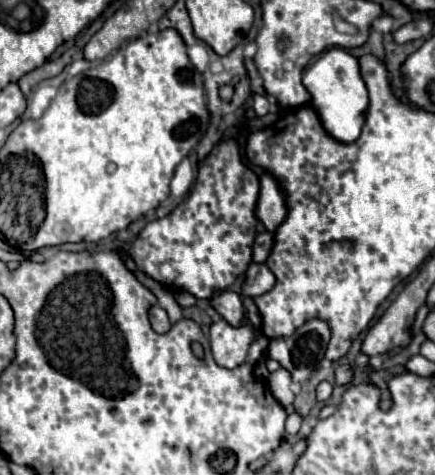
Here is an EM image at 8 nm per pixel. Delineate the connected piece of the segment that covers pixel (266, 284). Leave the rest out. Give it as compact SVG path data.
M251 264L249 270L245 272L243 280L243 294L249 298L257 298L265 292L269 292L275 286L275 278L271 270L265 264Z

